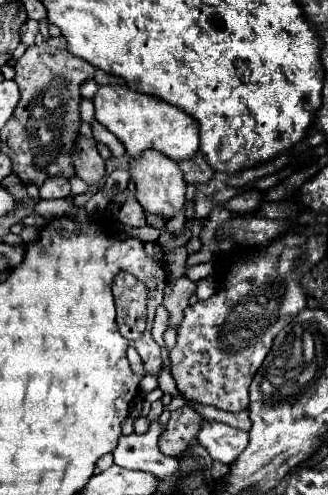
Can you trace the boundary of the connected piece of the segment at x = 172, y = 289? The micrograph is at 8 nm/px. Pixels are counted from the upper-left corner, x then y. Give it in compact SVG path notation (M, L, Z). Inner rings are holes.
M181 277L177 281L171 281L165 287L165 299L163 305L169 309L169 325L181 325L183 311L187 307L187 301L191 295L195 295L197 283L189 277Z

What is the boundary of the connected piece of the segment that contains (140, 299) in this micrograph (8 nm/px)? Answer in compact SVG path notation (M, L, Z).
M119 273L119 277L113 281L113 295L121 335L127 341L137 341L147 323L147 287L129 273Z

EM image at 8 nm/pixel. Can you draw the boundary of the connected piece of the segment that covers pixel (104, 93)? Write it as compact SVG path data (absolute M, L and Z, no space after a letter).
M101 85L93 97L93 105L95 119L125 145L129 157L139 157L145 149L155 149L173 161L181 161L191 159L199 149L199 123L163 99L147 97L127 85Z

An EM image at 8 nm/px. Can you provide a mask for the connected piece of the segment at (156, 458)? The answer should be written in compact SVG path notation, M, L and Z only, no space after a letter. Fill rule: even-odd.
M159 421L151 423L149 431L143 435L137 435L137 433L123 435L119 439L119 445L113 451L115 465L125 467L125 469L139 469L145 473L153 473L155 477L173 475L177 471L175 467L179 467L179 461L159 451L159 445L157 445L159 435L161 435Z

